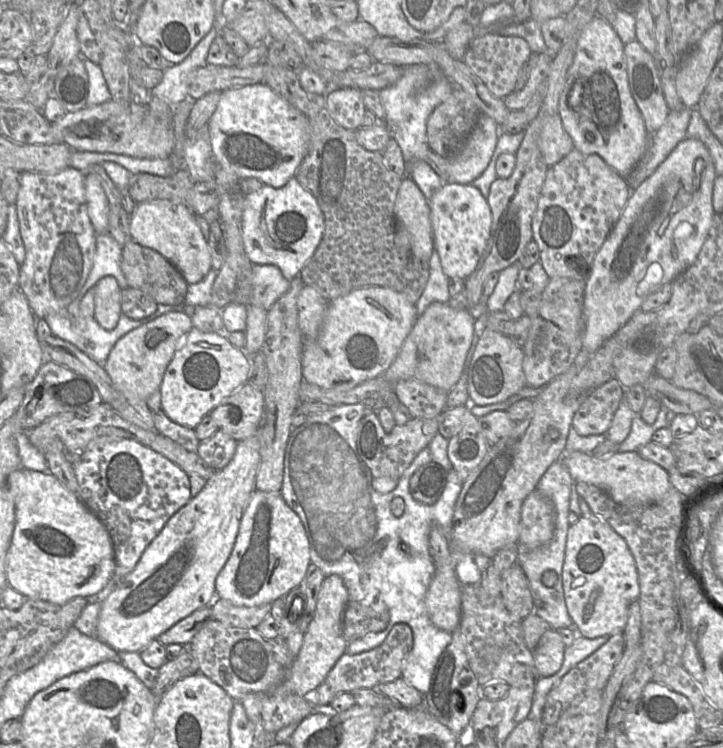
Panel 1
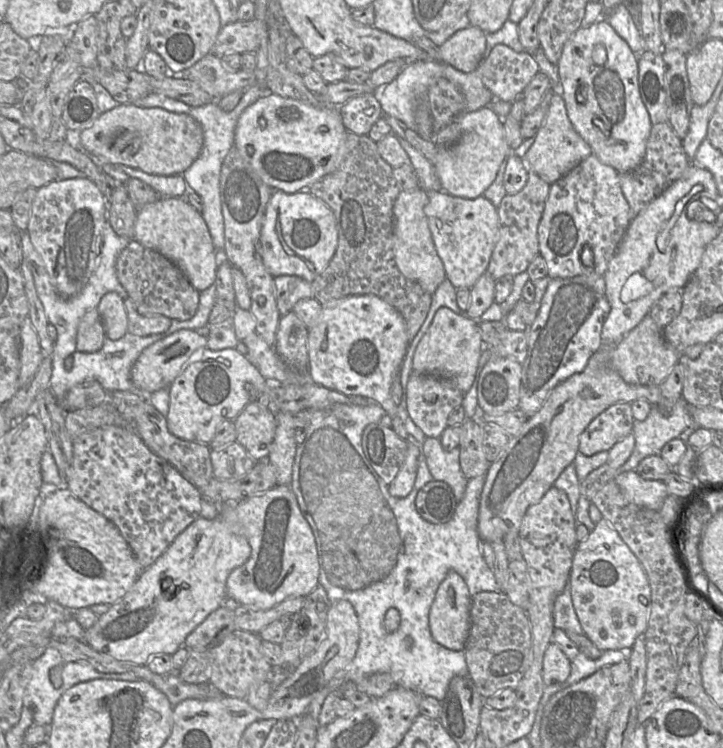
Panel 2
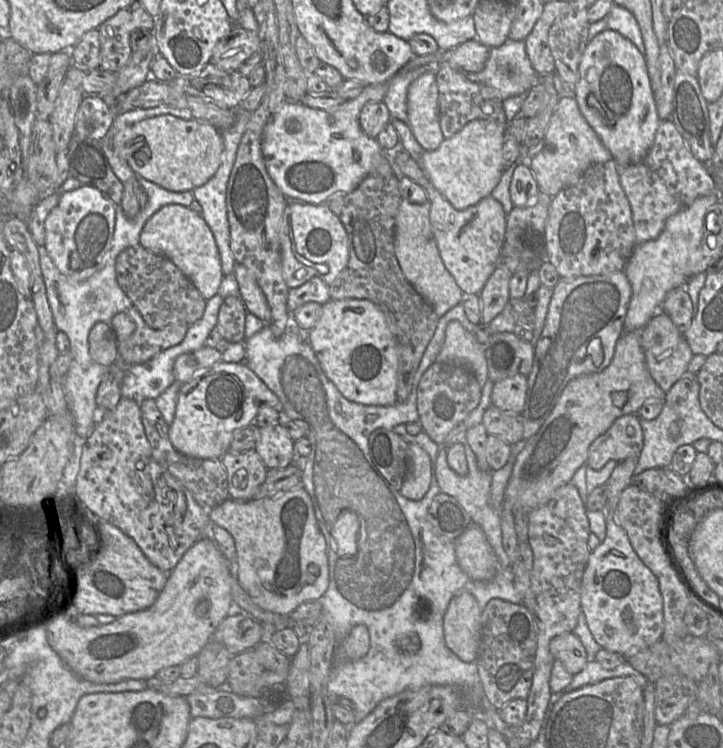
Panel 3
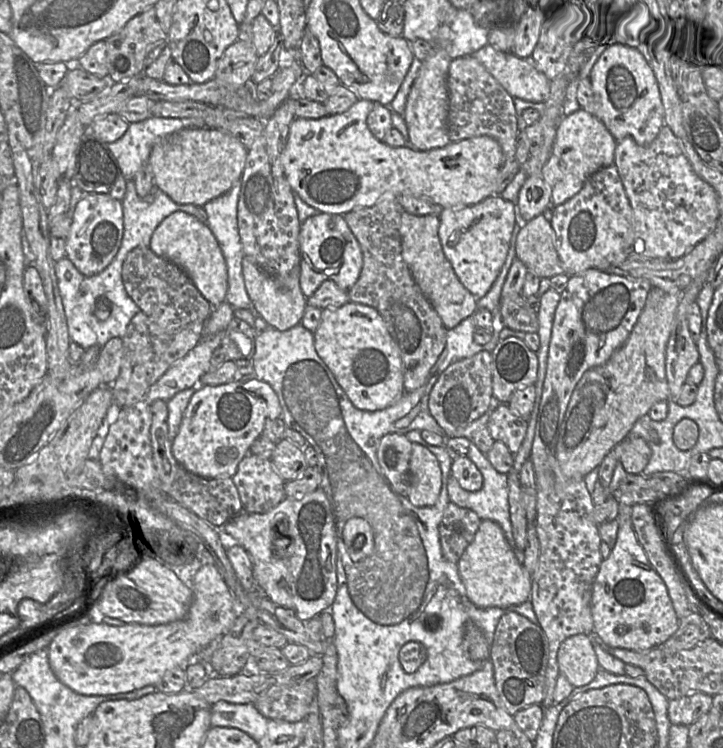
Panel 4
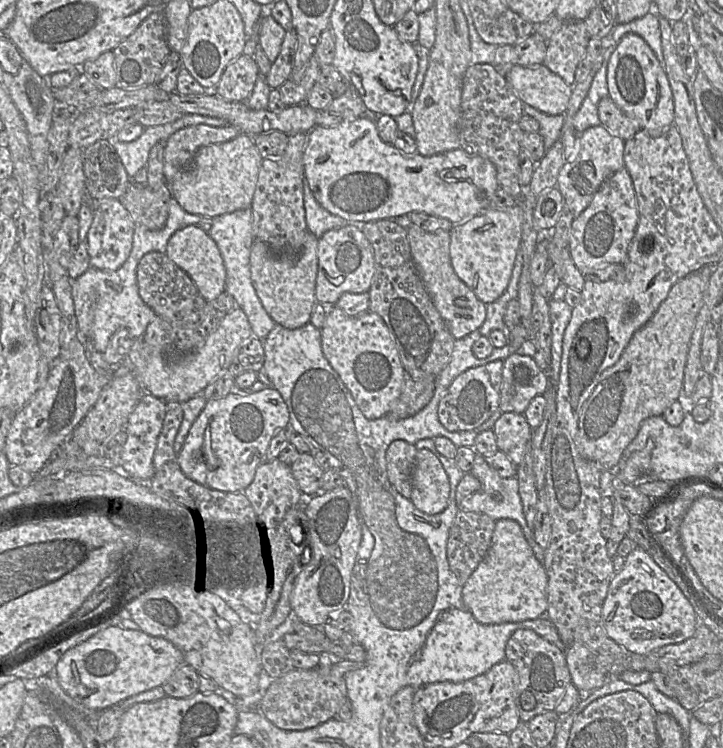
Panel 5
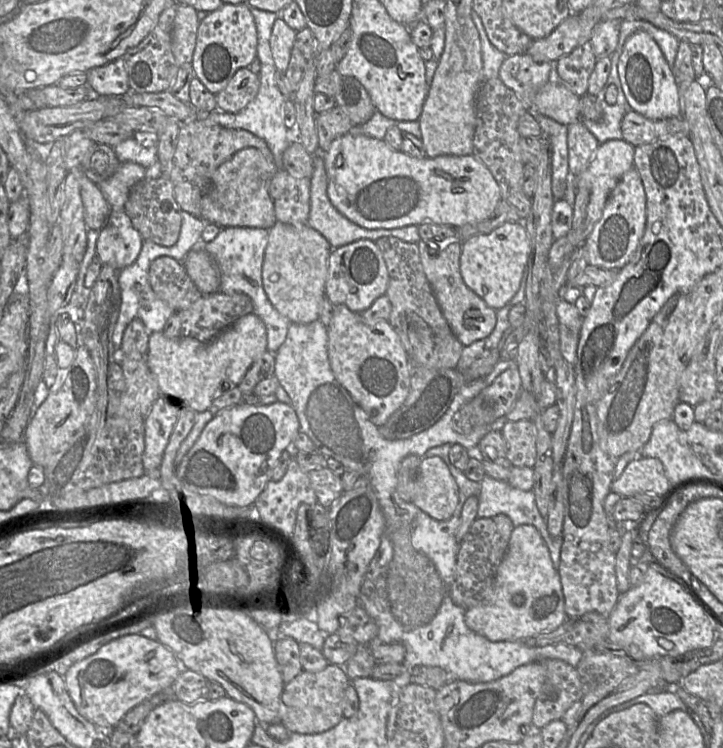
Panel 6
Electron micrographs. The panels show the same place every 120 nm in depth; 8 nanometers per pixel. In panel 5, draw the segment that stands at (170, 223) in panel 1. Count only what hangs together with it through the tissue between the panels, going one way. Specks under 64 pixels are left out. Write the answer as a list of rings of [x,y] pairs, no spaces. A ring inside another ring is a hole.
[[[189,225],[177,230],[168,240],[165,254],[188,274],[206,302],[224,293],[226,270],[222,256],[209,233],[198,225]]]

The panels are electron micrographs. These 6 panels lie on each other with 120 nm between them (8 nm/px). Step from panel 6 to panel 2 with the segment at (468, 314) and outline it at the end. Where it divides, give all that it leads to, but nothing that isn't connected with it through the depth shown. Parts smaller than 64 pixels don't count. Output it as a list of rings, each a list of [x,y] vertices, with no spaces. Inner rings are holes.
[[[421,187],[399,192],[393,206],[393,251],[396,265],[402,274],[406,278],[418,282],[432,295],[447,276],[442,260],[435,249],[428,226],[425,214],[427,203],[428,195]]]

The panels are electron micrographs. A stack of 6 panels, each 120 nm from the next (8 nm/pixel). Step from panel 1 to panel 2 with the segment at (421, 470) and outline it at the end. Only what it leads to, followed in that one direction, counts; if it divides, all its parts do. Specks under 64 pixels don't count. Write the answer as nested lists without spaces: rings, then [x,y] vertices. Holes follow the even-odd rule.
[[[436,479],[423,485],[415,497],[418,513],[434,524],[449,522],[455,514],[457,503],[449,484]]]

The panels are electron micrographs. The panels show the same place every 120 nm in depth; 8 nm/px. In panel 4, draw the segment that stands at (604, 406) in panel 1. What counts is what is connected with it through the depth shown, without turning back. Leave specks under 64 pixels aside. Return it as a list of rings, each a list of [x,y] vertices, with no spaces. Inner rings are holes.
[[[626,438],[617,444],[598,466],[599,480],[603,486],[610,485],[617,460],[622,463],[627,473],[642,474],[650,457],[651,449],[643,438]]]

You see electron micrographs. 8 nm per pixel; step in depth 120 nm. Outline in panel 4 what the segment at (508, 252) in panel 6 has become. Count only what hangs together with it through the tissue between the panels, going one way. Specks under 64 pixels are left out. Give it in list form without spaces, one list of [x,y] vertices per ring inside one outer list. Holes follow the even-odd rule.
[[[492,195],[463,208],[443,208],[439,214],[439,238],[444,255],[457,277],[476,298],[491,289],[507,257],[518,207],[501,195]]]

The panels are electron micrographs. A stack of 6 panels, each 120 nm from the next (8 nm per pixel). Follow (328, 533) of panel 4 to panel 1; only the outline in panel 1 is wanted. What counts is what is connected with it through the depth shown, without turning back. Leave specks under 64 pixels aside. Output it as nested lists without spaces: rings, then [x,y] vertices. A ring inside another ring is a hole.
[[[254,491],[240,521],[238,535],[229,559],[217,575],[215,593],[236,606],[271,604],[299,586],[311,565],[309,541],[299,516],[288,506],[280,492]]]

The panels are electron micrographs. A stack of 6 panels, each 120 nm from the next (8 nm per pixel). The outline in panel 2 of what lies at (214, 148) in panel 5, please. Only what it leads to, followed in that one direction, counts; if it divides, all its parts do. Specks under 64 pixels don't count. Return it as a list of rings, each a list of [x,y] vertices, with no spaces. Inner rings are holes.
[[[121,103],[101,113],[94,124],[78,133],[76,138],[79,147],[90,157],[156,175],[182,175],[198,158],[204,143],[202,126],[189,114]]]

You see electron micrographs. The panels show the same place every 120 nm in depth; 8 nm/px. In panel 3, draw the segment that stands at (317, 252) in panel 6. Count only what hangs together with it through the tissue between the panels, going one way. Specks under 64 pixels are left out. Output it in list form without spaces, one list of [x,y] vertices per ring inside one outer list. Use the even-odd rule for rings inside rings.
[[[236,263],[234,276],[239,286],[239,297],[247,312],[268,324],[271,321],[271,310],[253,274],[244,265]]]

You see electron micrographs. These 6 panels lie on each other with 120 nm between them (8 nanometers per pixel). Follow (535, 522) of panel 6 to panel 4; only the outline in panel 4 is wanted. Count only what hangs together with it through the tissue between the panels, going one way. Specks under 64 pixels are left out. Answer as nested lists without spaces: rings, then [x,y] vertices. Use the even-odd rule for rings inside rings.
[[[469,440],[469,450],[467,455],[481,472],[484,481],[483,487],[478,491],[468,491],[462,488],[455,477],[451,475],[448,479],[448,495],[450,500],[458,506],[474,511],[482,520],[493,520],[498,523],[502,528],[507,541],[513,548],[518,561],[522,564],[524,561],[524,553],[516,548],[512,532],[508,501],[509,487],[507,475],[498,472],[487,459],[486,454],[482,453],[471,440]]]

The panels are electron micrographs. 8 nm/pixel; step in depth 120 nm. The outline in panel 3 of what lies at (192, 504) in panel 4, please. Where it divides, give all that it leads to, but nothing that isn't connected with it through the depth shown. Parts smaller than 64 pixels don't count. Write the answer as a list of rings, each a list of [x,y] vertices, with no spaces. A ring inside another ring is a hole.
[[[145,399],[140,403],[141,419],[146,437],[155,460],[177,481],[186,487],[194,499],[210,514],[210,511],[230,498],[227,472],[220,459],[199,459],[179,452],[169,437],[169,425],[158,409],[155,399]]]

